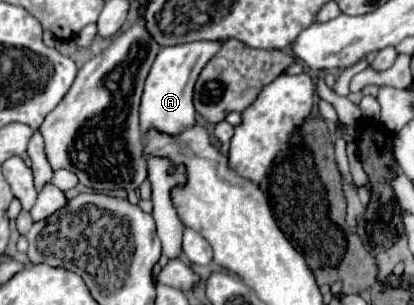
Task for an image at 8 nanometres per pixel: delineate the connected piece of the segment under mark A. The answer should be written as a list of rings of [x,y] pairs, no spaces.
[[[192,41],[174,47],[162,47],[148,73],[142,105],[140,105],[140,127],[142,131],[156,127],[164,133],[180,133],[186,125],[194,125],[196,111],[192,105],[192,89],[202,67],[220,51],[222,41]]]

